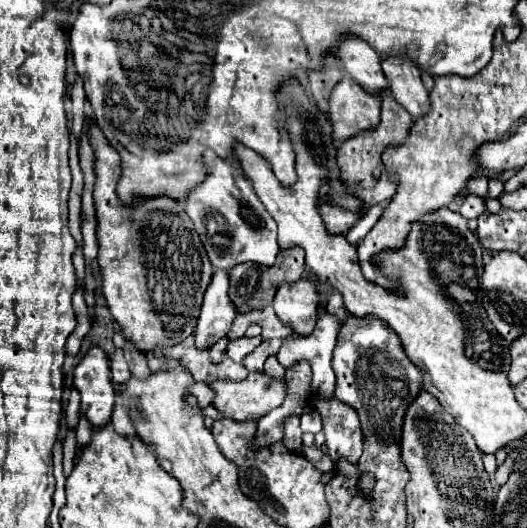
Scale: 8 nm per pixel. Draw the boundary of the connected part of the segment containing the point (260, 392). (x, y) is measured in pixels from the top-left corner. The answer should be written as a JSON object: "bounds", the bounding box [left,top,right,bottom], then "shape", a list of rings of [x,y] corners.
{"bounds":[210,371,288,421],"shape":[[[254,371],[244,381],[238,381],[238,383],[234,383],[234,381],[214,381],[210,387],[216,391],[216,397],[212,401],[216,405],[216,409],[224,417],[230,417],[234,421],[244,421],[244,419],[260,419],[266,413],[270,413],[274,407],[282,405],[284,399],[286,399],[288,381],[284,377],[282,379],[268,377],[264,371]]]}

